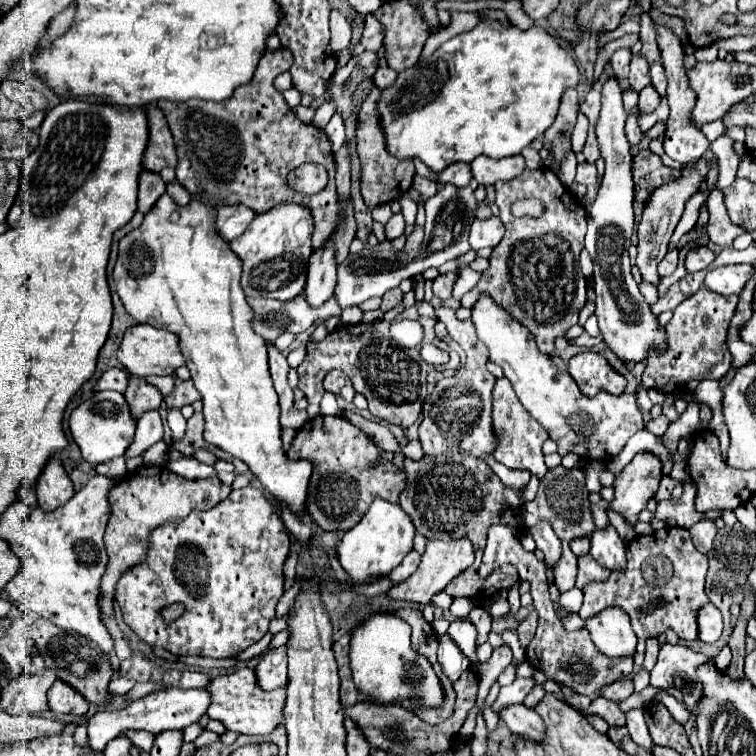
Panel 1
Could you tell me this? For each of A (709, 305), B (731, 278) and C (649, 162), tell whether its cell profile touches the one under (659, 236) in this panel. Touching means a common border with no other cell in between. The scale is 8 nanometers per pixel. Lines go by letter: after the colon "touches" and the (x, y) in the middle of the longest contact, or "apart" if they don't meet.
A: apart
B: apart
C: touches (659, 185)

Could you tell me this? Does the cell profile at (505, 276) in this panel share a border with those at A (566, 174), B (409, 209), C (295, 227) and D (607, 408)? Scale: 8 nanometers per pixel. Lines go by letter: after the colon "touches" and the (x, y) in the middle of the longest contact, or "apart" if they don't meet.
A: touches (562, 182)
B: apart
C: apart
D: touches (514, 319)

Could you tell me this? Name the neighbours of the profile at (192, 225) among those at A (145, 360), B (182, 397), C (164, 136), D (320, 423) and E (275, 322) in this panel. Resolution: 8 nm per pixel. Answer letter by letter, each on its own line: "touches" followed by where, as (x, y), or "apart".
A: touches (168, 331)
B: touches (196, 388)
C: apart
D: touches (308, 480)
E: touches (251, 321)

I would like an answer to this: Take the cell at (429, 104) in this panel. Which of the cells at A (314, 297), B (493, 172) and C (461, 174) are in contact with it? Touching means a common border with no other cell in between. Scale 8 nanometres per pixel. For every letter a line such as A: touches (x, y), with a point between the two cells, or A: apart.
A: apart
B: touches (494, 158)
C: touches (453, 163)

